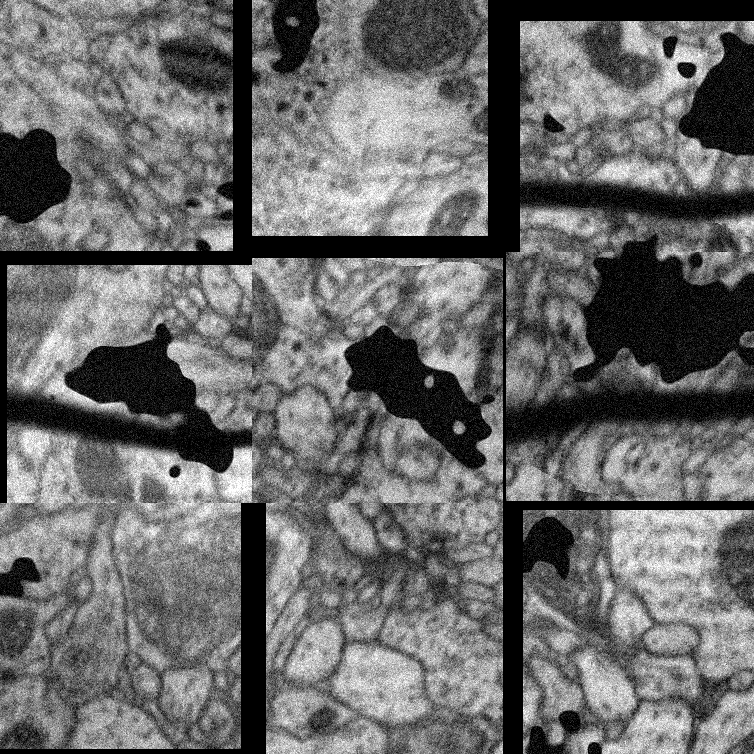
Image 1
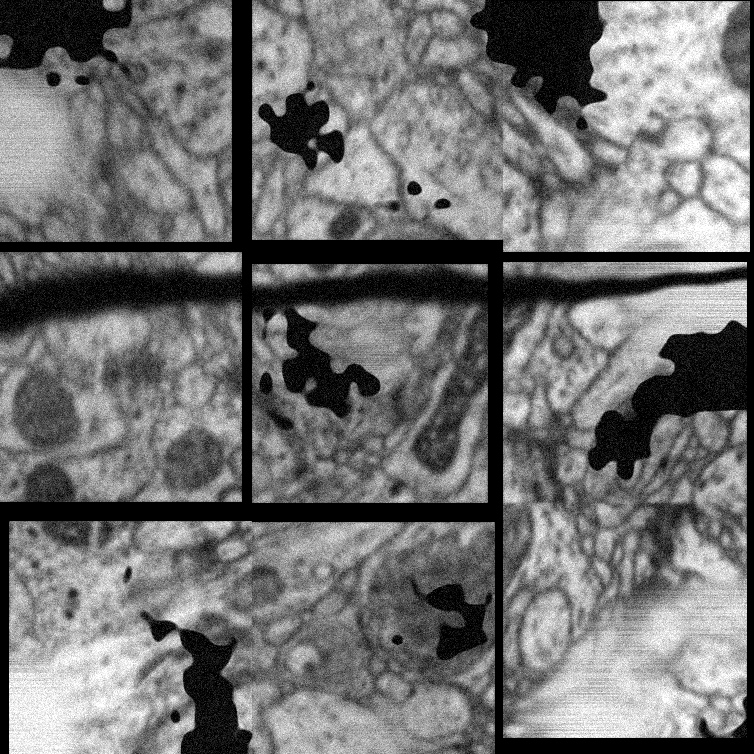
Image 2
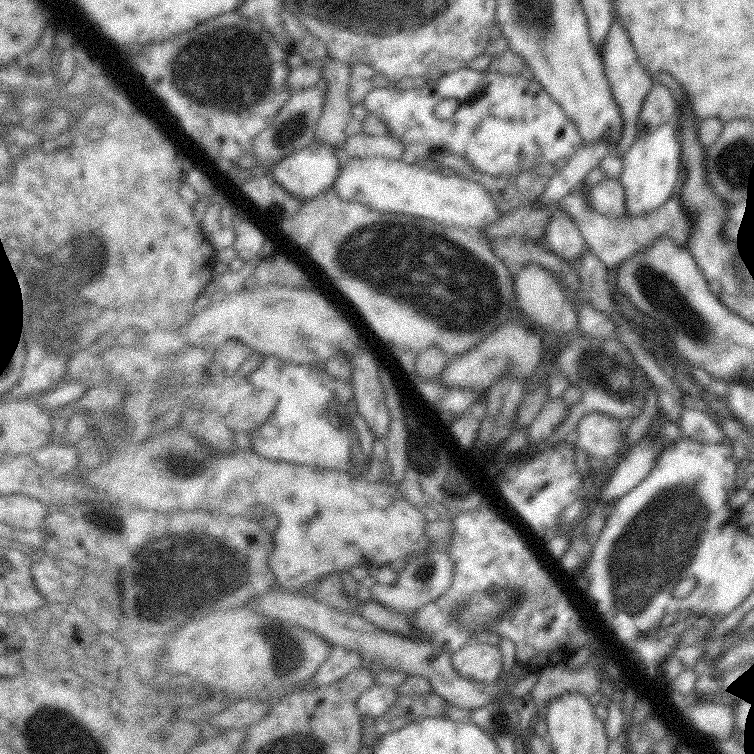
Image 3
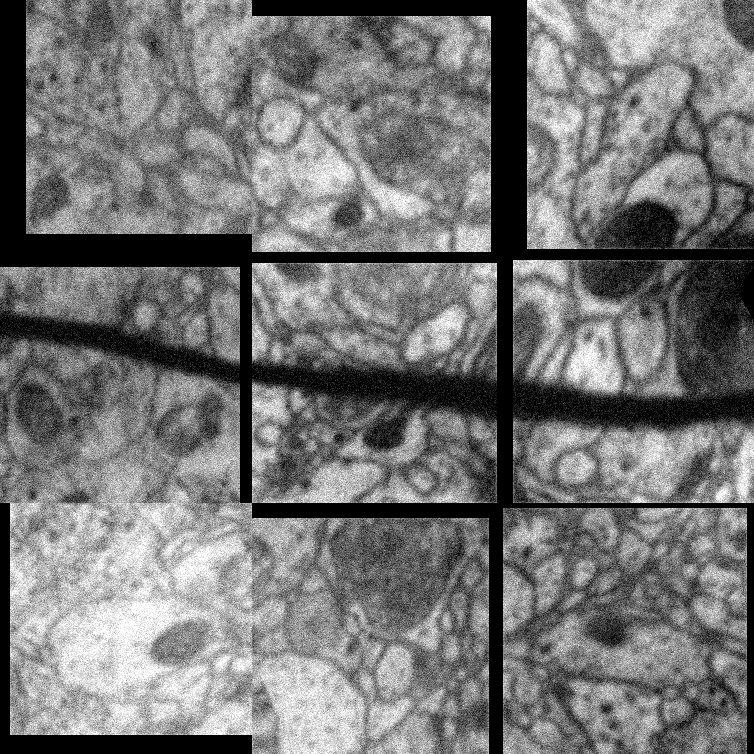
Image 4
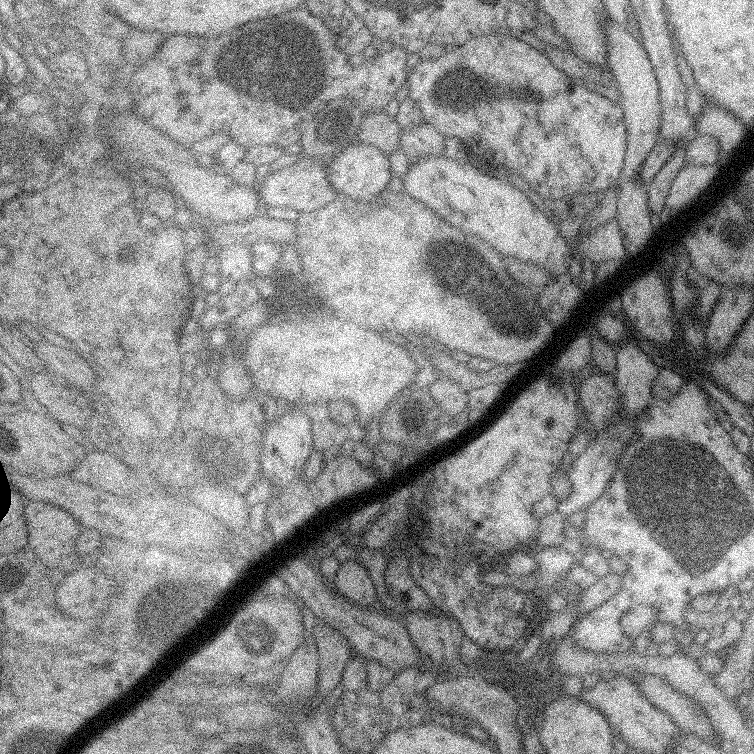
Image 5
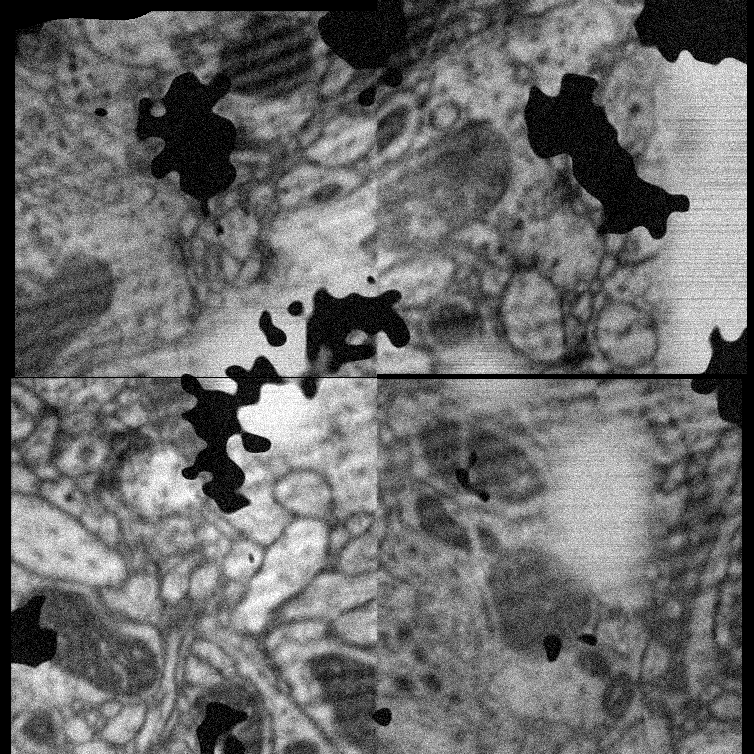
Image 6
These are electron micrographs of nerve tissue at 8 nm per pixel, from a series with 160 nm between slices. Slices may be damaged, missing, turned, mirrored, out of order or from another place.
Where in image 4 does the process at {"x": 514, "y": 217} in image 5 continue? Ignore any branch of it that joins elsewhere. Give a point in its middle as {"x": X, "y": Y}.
{"x": 315, "y": 167}

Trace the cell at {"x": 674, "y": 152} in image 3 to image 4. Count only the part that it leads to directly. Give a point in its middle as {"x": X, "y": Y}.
{"x": 669, "y": 200}

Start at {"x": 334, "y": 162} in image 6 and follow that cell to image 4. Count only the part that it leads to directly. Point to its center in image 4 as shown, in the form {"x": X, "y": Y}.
{"x": 277, "y": 123}

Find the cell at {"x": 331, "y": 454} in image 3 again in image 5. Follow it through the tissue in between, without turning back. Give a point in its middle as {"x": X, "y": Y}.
{"x": 286, "y": 446}

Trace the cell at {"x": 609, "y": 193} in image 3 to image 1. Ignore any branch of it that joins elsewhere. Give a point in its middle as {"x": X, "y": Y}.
{"x": 609, "y": 692}

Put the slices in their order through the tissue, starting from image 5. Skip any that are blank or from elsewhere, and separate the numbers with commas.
5, 3, 6, 1, 2, 4

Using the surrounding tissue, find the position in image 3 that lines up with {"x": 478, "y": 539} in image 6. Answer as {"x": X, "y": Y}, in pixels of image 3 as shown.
{"x": 130, "y": 523}

